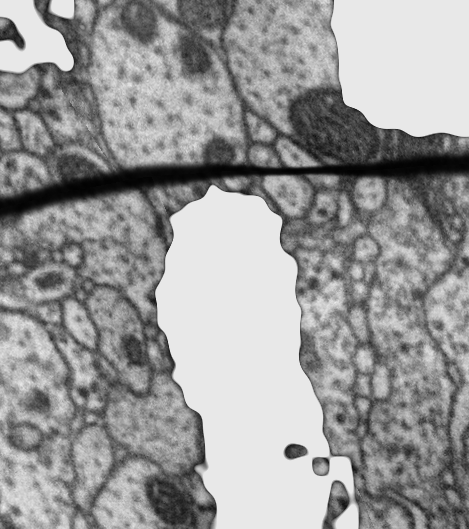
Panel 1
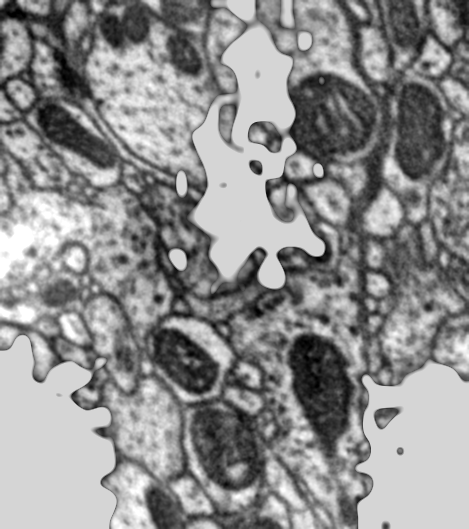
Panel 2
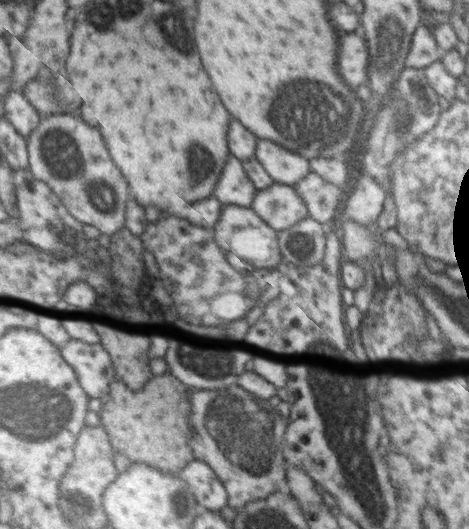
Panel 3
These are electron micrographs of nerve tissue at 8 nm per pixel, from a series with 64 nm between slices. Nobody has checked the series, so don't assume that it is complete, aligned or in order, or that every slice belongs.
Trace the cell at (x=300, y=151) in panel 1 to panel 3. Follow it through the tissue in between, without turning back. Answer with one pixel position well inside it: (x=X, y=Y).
(x=284, y=167)

